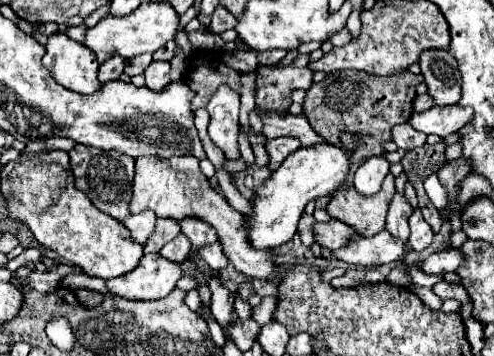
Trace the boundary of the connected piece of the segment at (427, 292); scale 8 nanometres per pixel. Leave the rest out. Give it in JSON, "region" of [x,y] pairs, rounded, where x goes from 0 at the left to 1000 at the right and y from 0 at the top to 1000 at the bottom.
{"region":[[[828,801],[828,817],[840,823],[864,862],[872,862],[872,868],[893,868],[893,840],[877,823],[877,812],[848,806],[848,801]]]}

